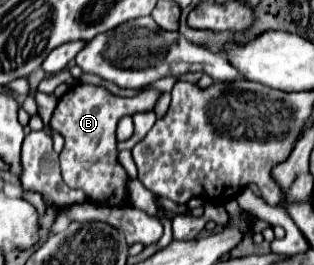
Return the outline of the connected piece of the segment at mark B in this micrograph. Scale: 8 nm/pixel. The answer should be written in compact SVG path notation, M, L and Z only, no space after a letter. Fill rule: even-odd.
M78 83L60 97L50 127L64 137L64 149L60 153L62 179L70 189L82 189L90 203L108 207L130 205L128 173L118 161L116 149L116 125L120 117L134 115L138 111L154 109L160 91L144 89L136 97L118 97L108 93L104 87Z

